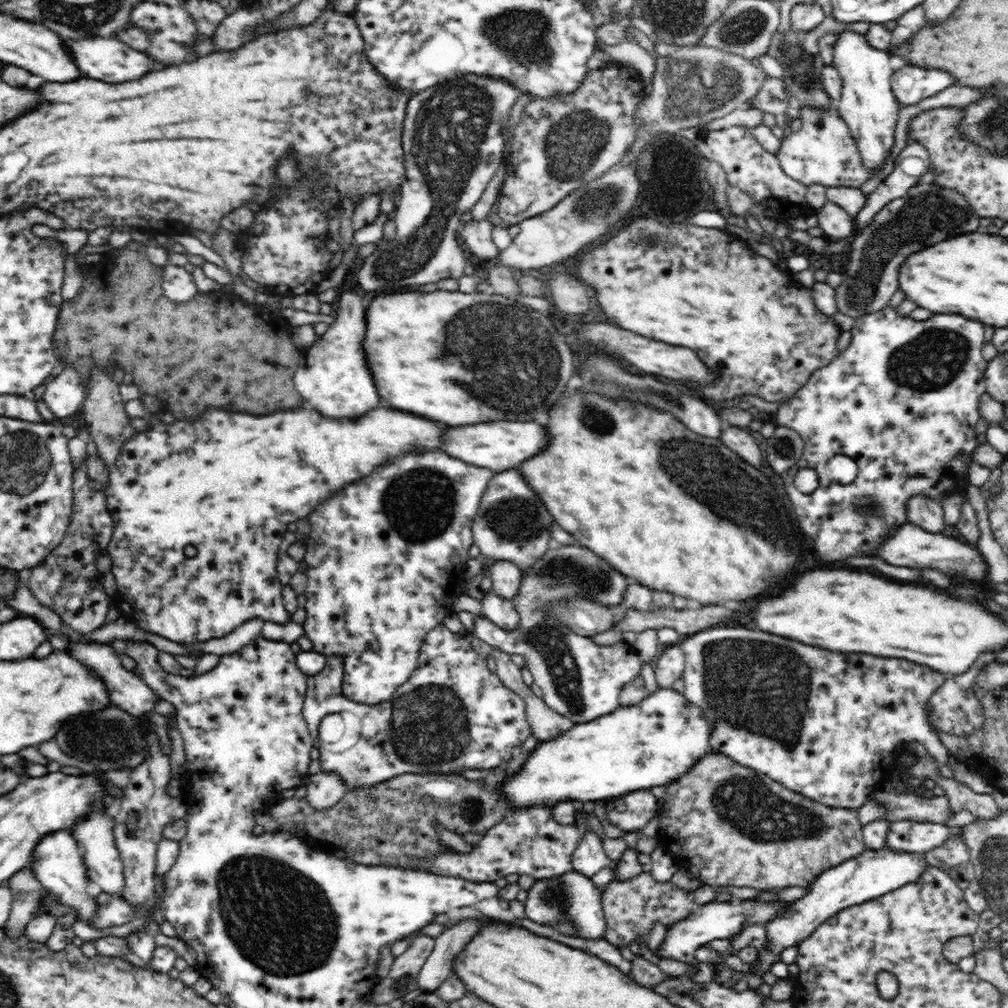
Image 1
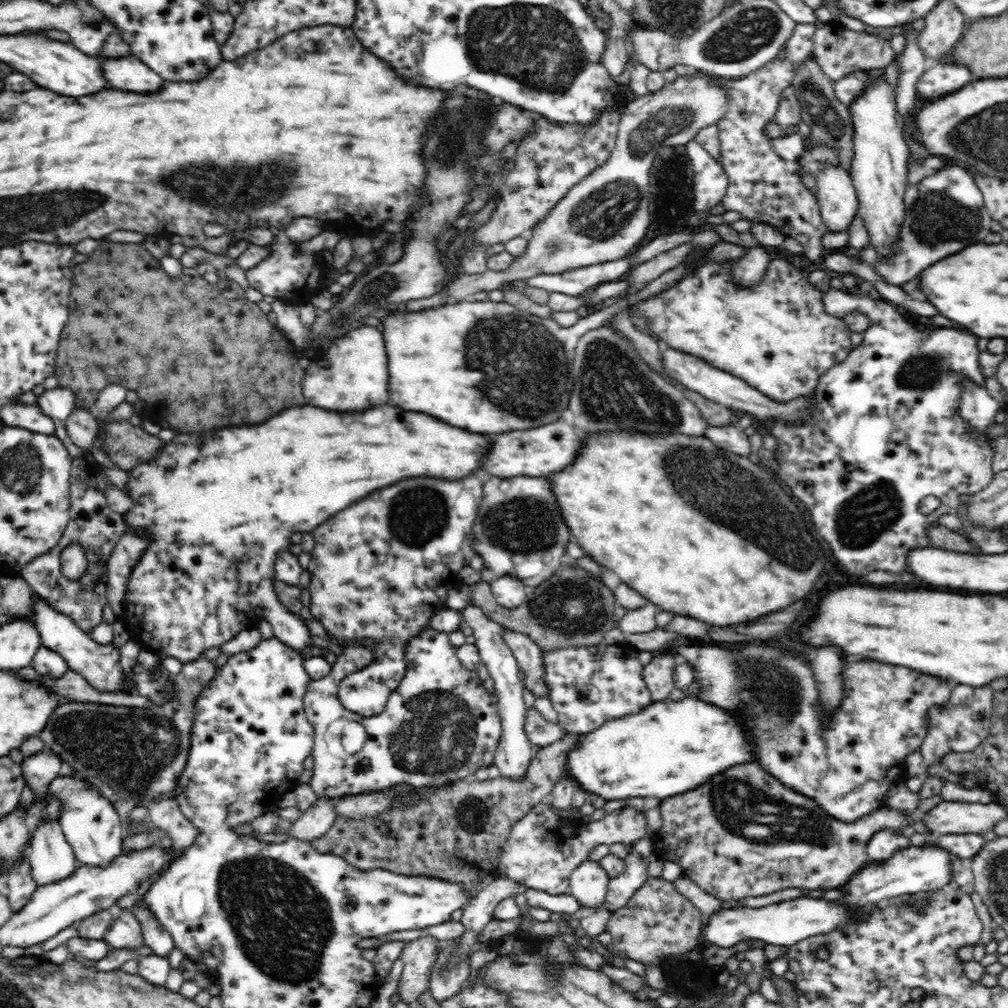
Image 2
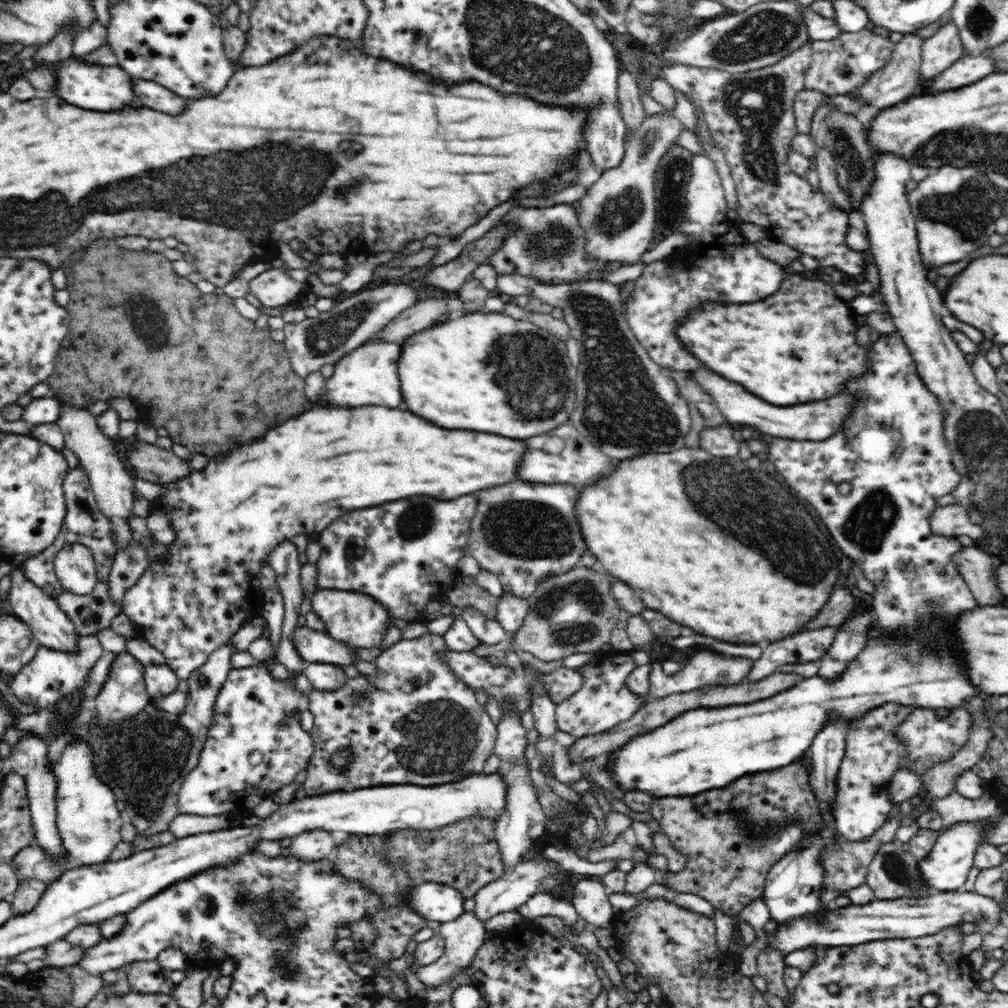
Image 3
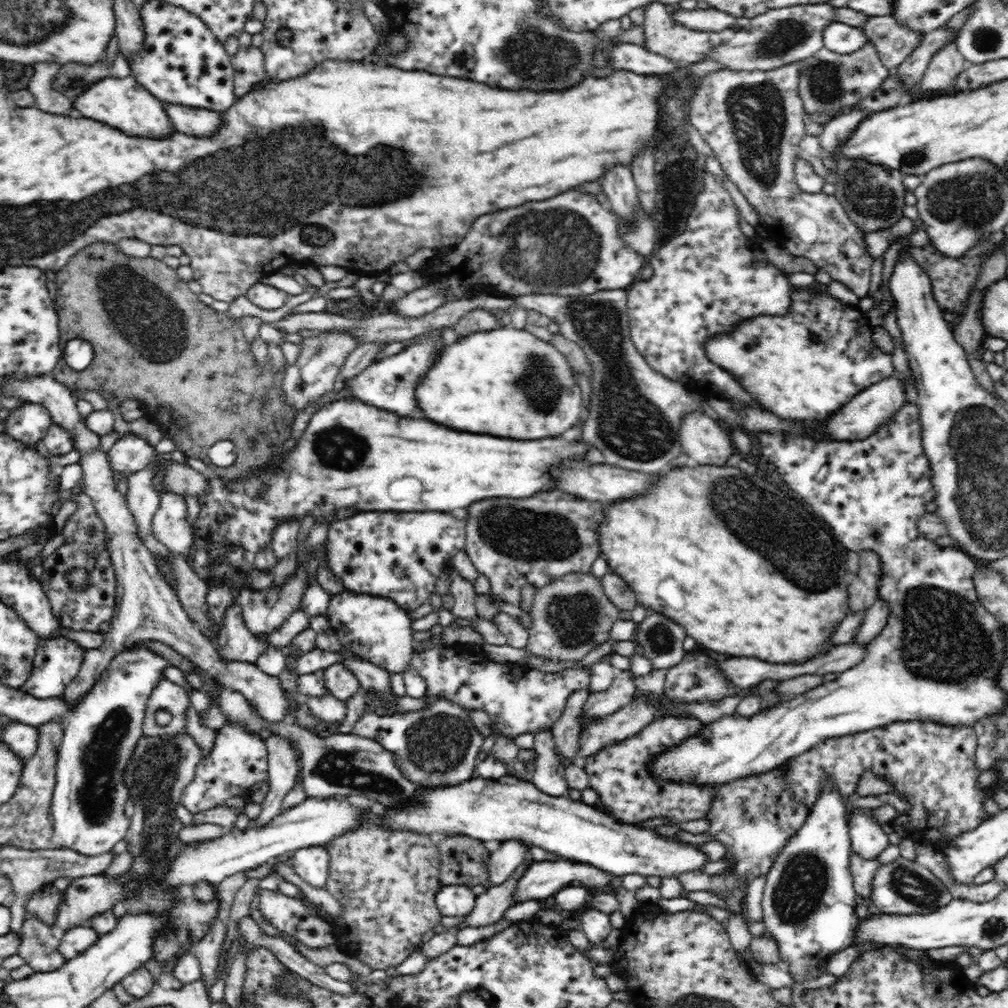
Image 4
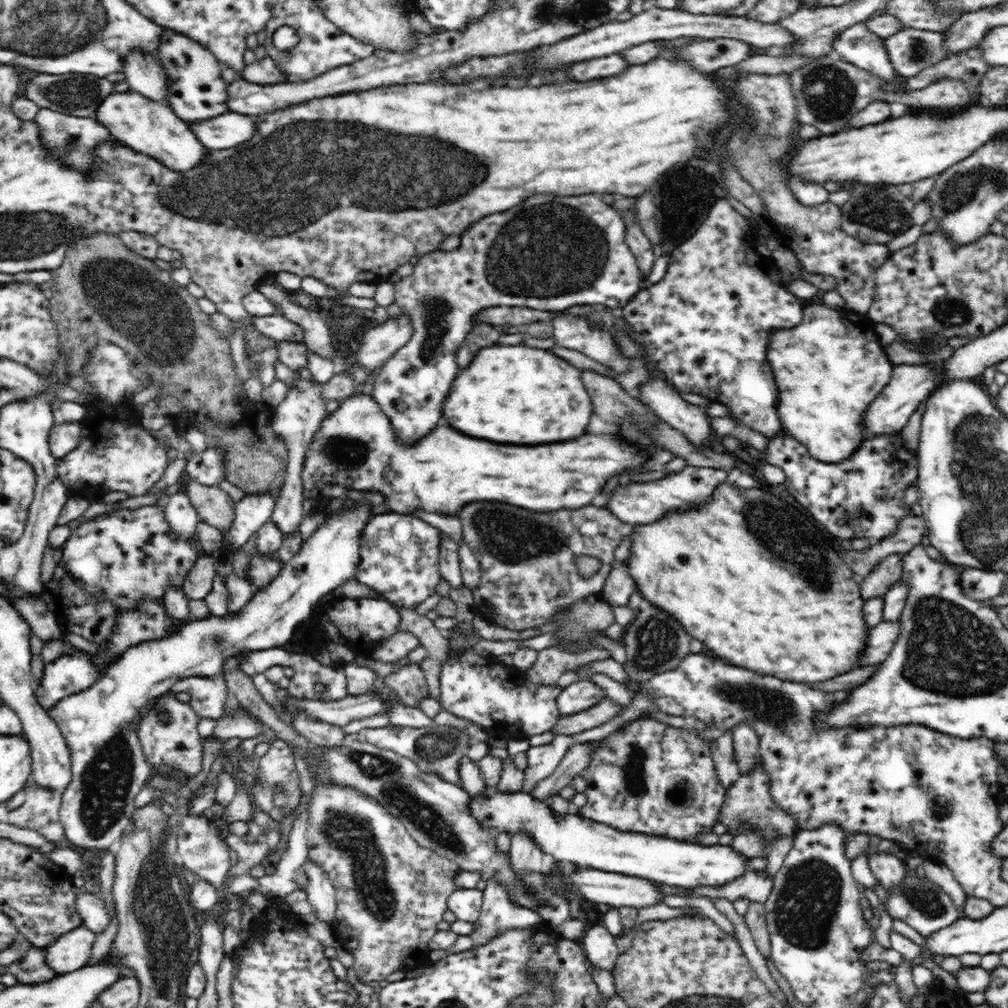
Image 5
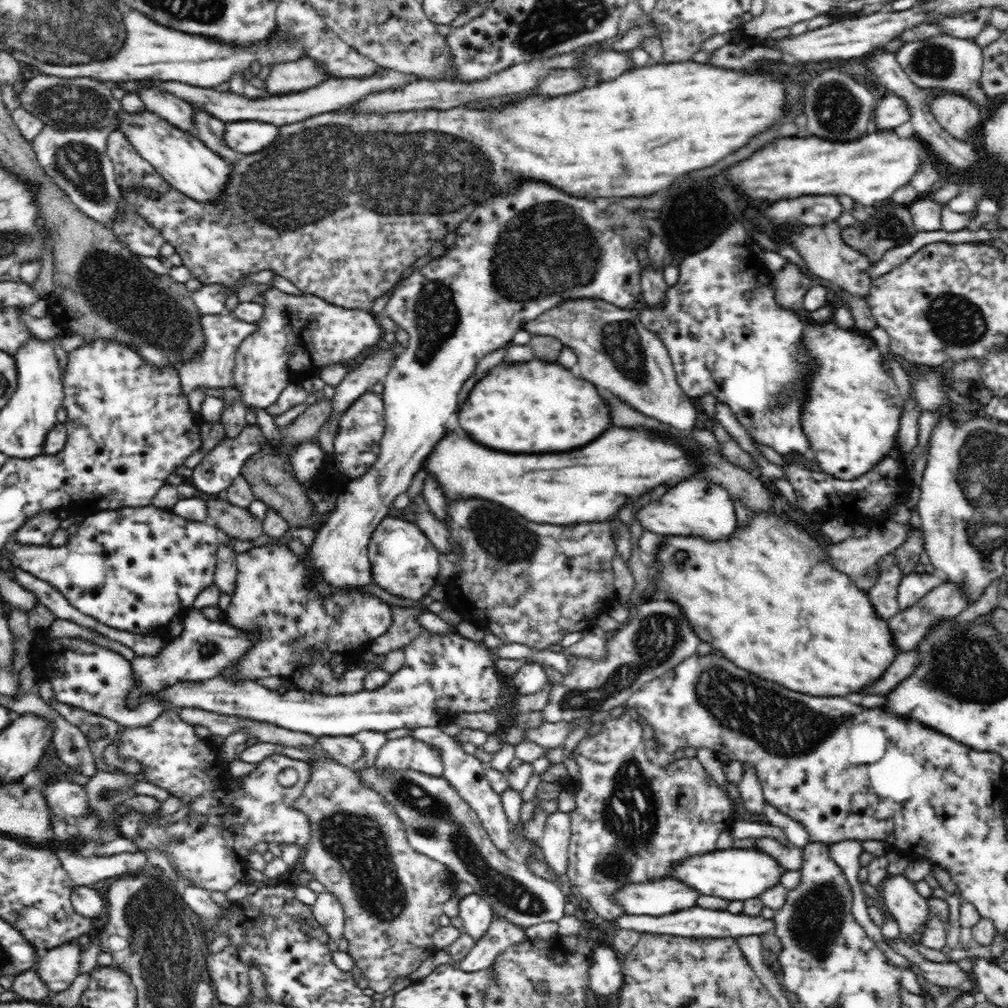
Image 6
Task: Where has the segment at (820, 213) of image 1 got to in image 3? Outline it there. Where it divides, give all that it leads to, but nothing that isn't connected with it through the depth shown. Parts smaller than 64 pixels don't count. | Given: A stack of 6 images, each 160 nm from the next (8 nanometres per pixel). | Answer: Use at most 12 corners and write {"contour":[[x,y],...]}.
{"contour":[[830,149],[818,150],[816,189],[838,209],[851,212],[849,194],[837,183]]}

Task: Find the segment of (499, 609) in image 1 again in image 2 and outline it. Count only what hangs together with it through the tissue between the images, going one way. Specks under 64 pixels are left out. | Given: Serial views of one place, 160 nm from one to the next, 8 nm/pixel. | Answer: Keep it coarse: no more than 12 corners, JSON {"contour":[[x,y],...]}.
{"contour":[[503,626],[502,638],[523,686],[535,698],[549,698],[543,651],[527,634]]}

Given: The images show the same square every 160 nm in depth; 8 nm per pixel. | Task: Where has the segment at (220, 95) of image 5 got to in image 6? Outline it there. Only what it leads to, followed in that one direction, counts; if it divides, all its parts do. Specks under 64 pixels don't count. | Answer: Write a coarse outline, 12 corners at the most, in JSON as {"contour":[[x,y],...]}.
{"contour":[[194,107],[197,137],[230,166],[242,154],[224,141],[226,123]]}

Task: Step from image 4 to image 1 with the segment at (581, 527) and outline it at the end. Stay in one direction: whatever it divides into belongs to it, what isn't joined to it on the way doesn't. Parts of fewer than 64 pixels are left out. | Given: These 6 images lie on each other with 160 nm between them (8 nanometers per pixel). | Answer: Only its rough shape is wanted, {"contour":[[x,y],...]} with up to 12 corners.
{"contour":[[522,473],[490,479],[472,522],[487,558],[526,572],[555,519]]}

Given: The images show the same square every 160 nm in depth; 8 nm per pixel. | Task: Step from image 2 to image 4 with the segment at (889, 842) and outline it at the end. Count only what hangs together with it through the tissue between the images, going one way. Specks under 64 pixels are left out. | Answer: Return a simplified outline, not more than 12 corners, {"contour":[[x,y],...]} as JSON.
{"contour":[[902,856],[878,868],[871,902],[890,915],[928,915],[953,897]]}

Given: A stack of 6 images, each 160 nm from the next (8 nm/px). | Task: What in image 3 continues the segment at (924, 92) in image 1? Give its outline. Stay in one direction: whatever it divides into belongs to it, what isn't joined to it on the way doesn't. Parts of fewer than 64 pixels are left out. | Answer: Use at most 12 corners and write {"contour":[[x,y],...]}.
{"contour":[[982,54],[964,55],[932,84],[956,90],[996,72]]}

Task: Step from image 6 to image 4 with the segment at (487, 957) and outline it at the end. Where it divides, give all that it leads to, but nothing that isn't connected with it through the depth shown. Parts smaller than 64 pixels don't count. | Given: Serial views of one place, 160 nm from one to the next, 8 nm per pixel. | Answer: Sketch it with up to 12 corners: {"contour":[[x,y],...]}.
{"contour":[[504,840],[489,857],[489,886],[508,881],[530,846]]}

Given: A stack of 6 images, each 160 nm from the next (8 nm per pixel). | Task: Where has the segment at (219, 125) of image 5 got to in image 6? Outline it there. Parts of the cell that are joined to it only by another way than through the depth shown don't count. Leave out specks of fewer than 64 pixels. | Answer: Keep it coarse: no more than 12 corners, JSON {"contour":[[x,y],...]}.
{"contour":[[259,120],[226,122],[224,141],[240,154],[256,154],[278,136]]}

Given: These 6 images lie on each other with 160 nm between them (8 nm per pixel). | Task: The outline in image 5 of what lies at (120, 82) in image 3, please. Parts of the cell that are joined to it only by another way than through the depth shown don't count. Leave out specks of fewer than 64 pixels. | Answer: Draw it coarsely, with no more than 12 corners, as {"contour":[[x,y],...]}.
{"contour":[[108,94],[94,118],[176,173],[210,149],[171,106]]}

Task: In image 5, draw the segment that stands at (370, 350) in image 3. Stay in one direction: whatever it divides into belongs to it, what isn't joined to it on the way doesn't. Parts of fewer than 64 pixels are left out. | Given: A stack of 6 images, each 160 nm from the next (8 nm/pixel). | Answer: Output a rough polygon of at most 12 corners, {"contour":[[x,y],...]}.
{"contour":[[538,194],[395,283],[414,333],[369,389],[438,426],[490,306],[624,308],[646,285],[602,195]]}

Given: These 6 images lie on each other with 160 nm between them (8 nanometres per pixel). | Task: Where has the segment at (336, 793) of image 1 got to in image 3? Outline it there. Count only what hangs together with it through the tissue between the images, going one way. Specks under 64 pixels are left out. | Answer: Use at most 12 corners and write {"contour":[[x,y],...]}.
{"contour":[[308,830],[294,836],[290,855],[304,863],[332,860],[332,832]]}

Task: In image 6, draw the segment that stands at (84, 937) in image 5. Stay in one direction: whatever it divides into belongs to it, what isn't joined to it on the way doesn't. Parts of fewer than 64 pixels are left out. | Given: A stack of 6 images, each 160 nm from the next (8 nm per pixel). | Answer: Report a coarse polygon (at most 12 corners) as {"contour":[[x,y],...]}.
{"contour":[[72,941],[46,950],[36,971],[50,991],[70,988],[83,949]]}

